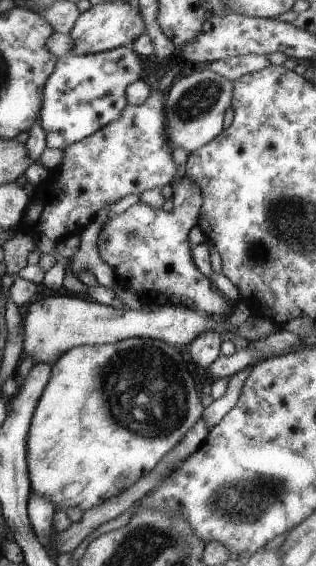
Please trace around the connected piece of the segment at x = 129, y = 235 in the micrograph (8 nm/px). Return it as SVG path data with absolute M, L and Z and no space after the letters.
M187 175L173 182L172 210L165 212L139 201L101 224L96 239L100 260L110 267L113 284L134 291L142 303L185 306L194 311L229 317L237 302L227 301L211 289L210 281L197 271L187 233L196 225L202 204L200 189Z

